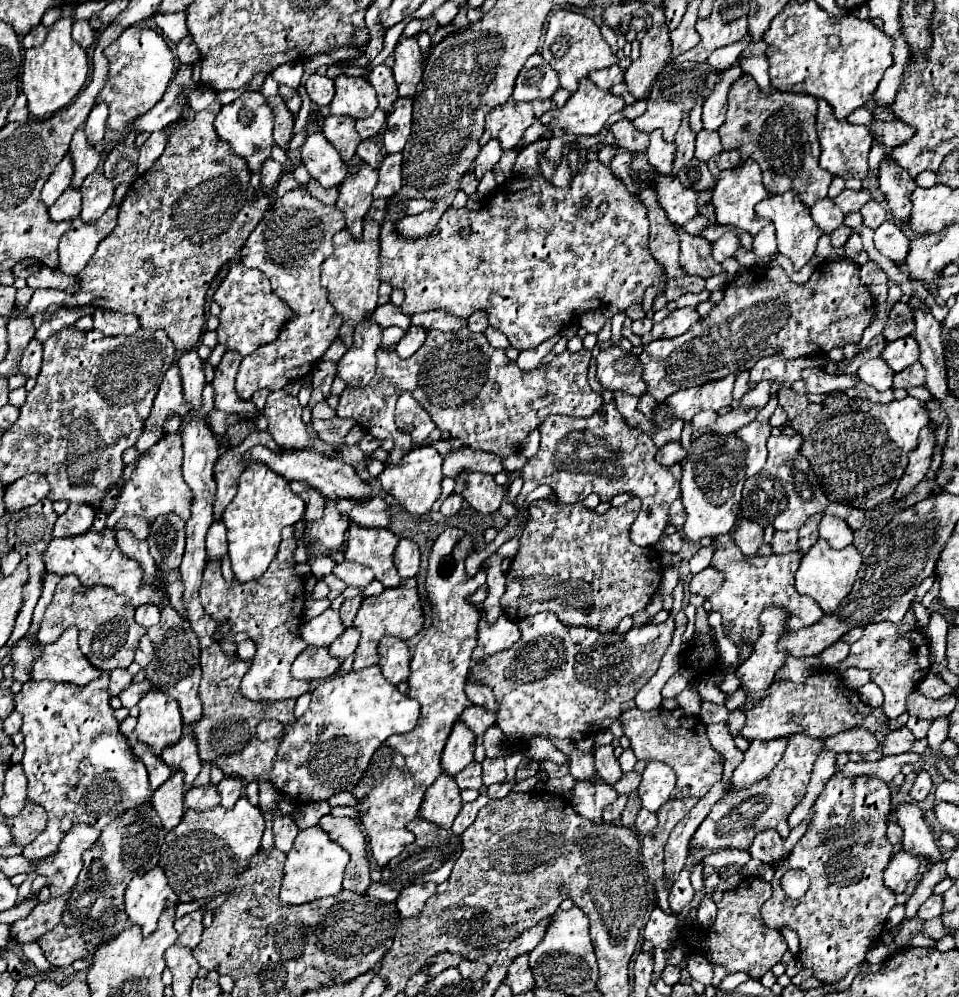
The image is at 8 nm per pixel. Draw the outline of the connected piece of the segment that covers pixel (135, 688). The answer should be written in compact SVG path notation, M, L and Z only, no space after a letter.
M143 680L143 682L133 682L133 684L119 696L119 700L121 700L121 704L123 704L125 708L133 708L133 706L137 706L137 702L139 702L149 690L151 690L151 684L149 684L147 680Z

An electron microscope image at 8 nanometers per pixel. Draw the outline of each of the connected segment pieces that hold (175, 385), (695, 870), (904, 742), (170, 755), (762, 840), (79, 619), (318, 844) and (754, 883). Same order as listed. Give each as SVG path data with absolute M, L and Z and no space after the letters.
M173 364L165 372L165 378L159 386L155 400L153 400L153 408L151 408L149 418L143 424L143 430L161 426L165 422L165 418L171 414L179 414L181 418L187 414L187 404L183 404L183 388L181 388L177 364Z
M701 860L691 868L691 886L695 892L703 888L703 862Z
M901 728L901 730L893 730L885 736L883 742L883 752L885 754L901 754L901 752L909 752L915 744L915 736L909 728Z
M183 736L179 740L179 744L165 748L161 754L163 762L167 766L177 766L183 774L185 774L185 782L183 782L183 790L187 792L193 786L193 780L197 778L197 768L199 768L199 758L197 758L197 750L195 750L195 740Z
M773 828L759 832L755 836L749 852L751 852L751 858L761 860L761 862L777 862L787 856L783 850L783 838Z
M63 576L55 588L53 600L45 610L41 630L37 634L39 644L55 642L61 634L77 624L79 628L79 648L87 660L99 670L127 668L133 662L133 652L139 638L147 632L135 622L135 608L127 604L125 596L119 596L109 586L83 586L77 576Z
M319 826L299 830L293 848L287 854L285 876L281 884L281 900L287 904L307 904L325 896L335 896L341 890L345 866L349 862L349 852L329 838Z
M747 876L735 890L723 892L723 900L717 904L715 922L703 932L705 956L709 962L723 964L729 974L745 972L751 978L761 978L771 966L775 966L787 952L787 942L779 930L771 930L761 920L761 904L771 896L771 884L759 876Z

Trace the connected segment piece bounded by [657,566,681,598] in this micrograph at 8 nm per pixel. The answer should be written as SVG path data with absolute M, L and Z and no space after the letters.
M673 566L673 568L665 568L663 570L663 576L661 576L661 586L659 586L659 596L663 598L663 596L669 596L673 590L675 590L675 586L679 584L679 572L677 572L677 568Z

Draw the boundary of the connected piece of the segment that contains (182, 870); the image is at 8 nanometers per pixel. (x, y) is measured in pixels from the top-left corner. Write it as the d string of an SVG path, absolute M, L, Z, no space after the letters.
M245 796L235 802L233 810L223 810L221 806L207 812L187 810L179 826L165 836L159 866L181 902L197 900L199 904L207 904L221 894L233 892L237 878L261 850L263 830L265 818L261 810L249 804Z

